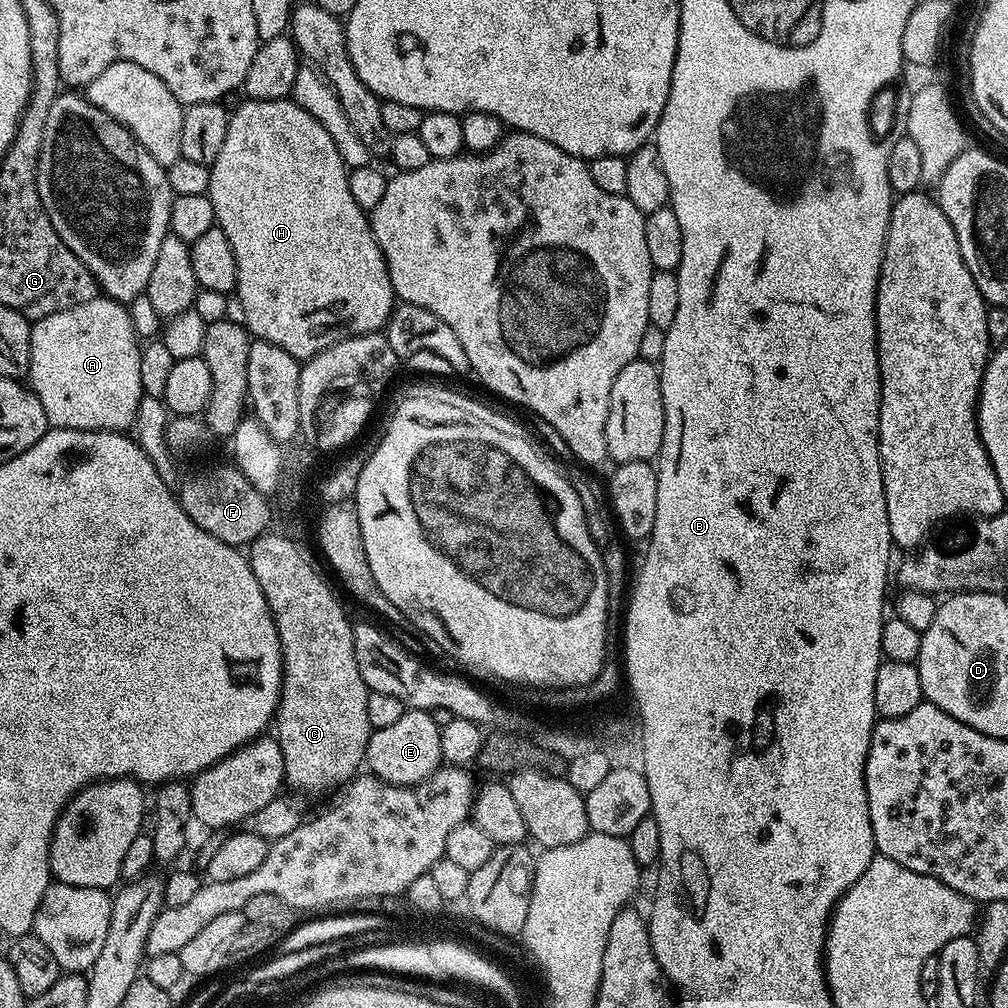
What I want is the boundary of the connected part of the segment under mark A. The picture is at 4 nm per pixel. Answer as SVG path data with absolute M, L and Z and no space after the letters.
M101 294L97 296L95 300L82 302L82 306L74 306L70 310L62 310L58 314L50 314L46 318L37 320L32 324L32 337L30 338L30 370L28 371L27 379L29 381L32 380L32 384L30 383L31 391L35 392L38 402L42 402L42 410L46 410L46 418L52 428L69 428L70 430L82 430L83 432L124 432L125 430L131 429L132 423L134 422L134 414L138 414L138 406L140 405L140 399L144 397L144 391L142 390L142 377L140 368L138 367L142 344L141 341L136 341L136 328L132 325L132 316L128 311L129 309L125 307L125 305L118 303L116 300L109 300L107 296Z

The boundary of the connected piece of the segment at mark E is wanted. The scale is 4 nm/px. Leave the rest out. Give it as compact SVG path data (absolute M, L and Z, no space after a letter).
M408 708L398 722L373 731L364 758L367 771L388 784L406 786L422 782L442 766L440 727L434 722L431 711Z

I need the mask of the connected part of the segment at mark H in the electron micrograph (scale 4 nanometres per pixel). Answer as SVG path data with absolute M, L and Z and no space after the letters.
M289 98L286 100L250 100L245 99L244 105L237 112L233 111L230 115L230 126L226 130L226 142L222 146L218 158L210 165L210 186L208 187L207 196L210 202L214 202L214 214L216 215L216 223L219 228L224 231L226 238L230 238L230 250L234 250L234 262L236 263L236 290L234 300L240 303L239 315L242 317L242 323L249 333L257 340L265 340L274 346L278 346L282 350L286 350L286 354L290 354L298 361L306 361L312 356L317 356L322 350L326 350L330 345L335 344L337 340L343 340L346 336L364 336L368 332L380 332L387 325L388 320L392 316L392 310L397 303L396 292L392 289L390 282L390 274L386 266L386 258L382 254L382 250L378 246L378 242L372 233L372 221L369 213L364 212L358 206L358 202L354 202L353 196L350 194L350 182L348 181L349 169L344 165L342 154L338 154L338 146L334 146L334 138L330 138L330 133L322 127L322 122L318 122L318 118L310 118L310 114L306 114L306 110L302 110L302 106L298 106L295 100Z

